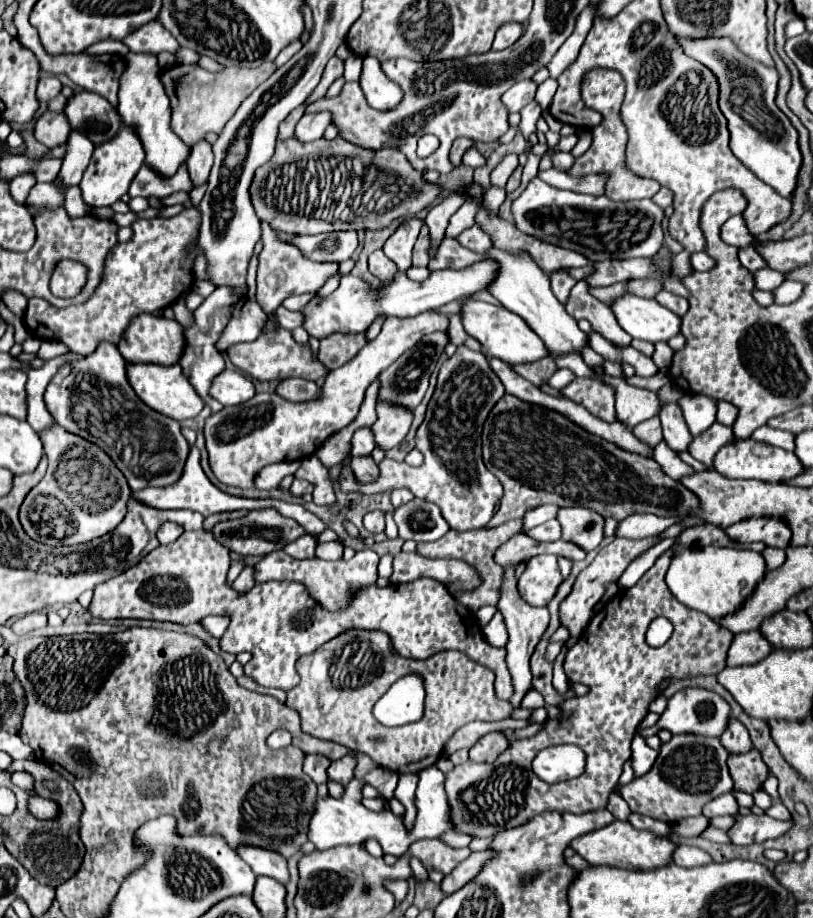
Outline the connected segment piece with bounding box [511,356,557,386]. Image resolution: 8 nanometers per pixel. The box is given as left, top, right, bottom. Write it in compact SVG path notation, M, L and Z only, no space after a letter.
M545 356L545 358L541 358L541 360L535 360L533 364L519 364L519 366L511 366L511 368L513 368L519 376L527 378L529 382L533 382L535 386L545 384L545 382L553 376L553 372L557 370L555 362L549 360L549 356Z

